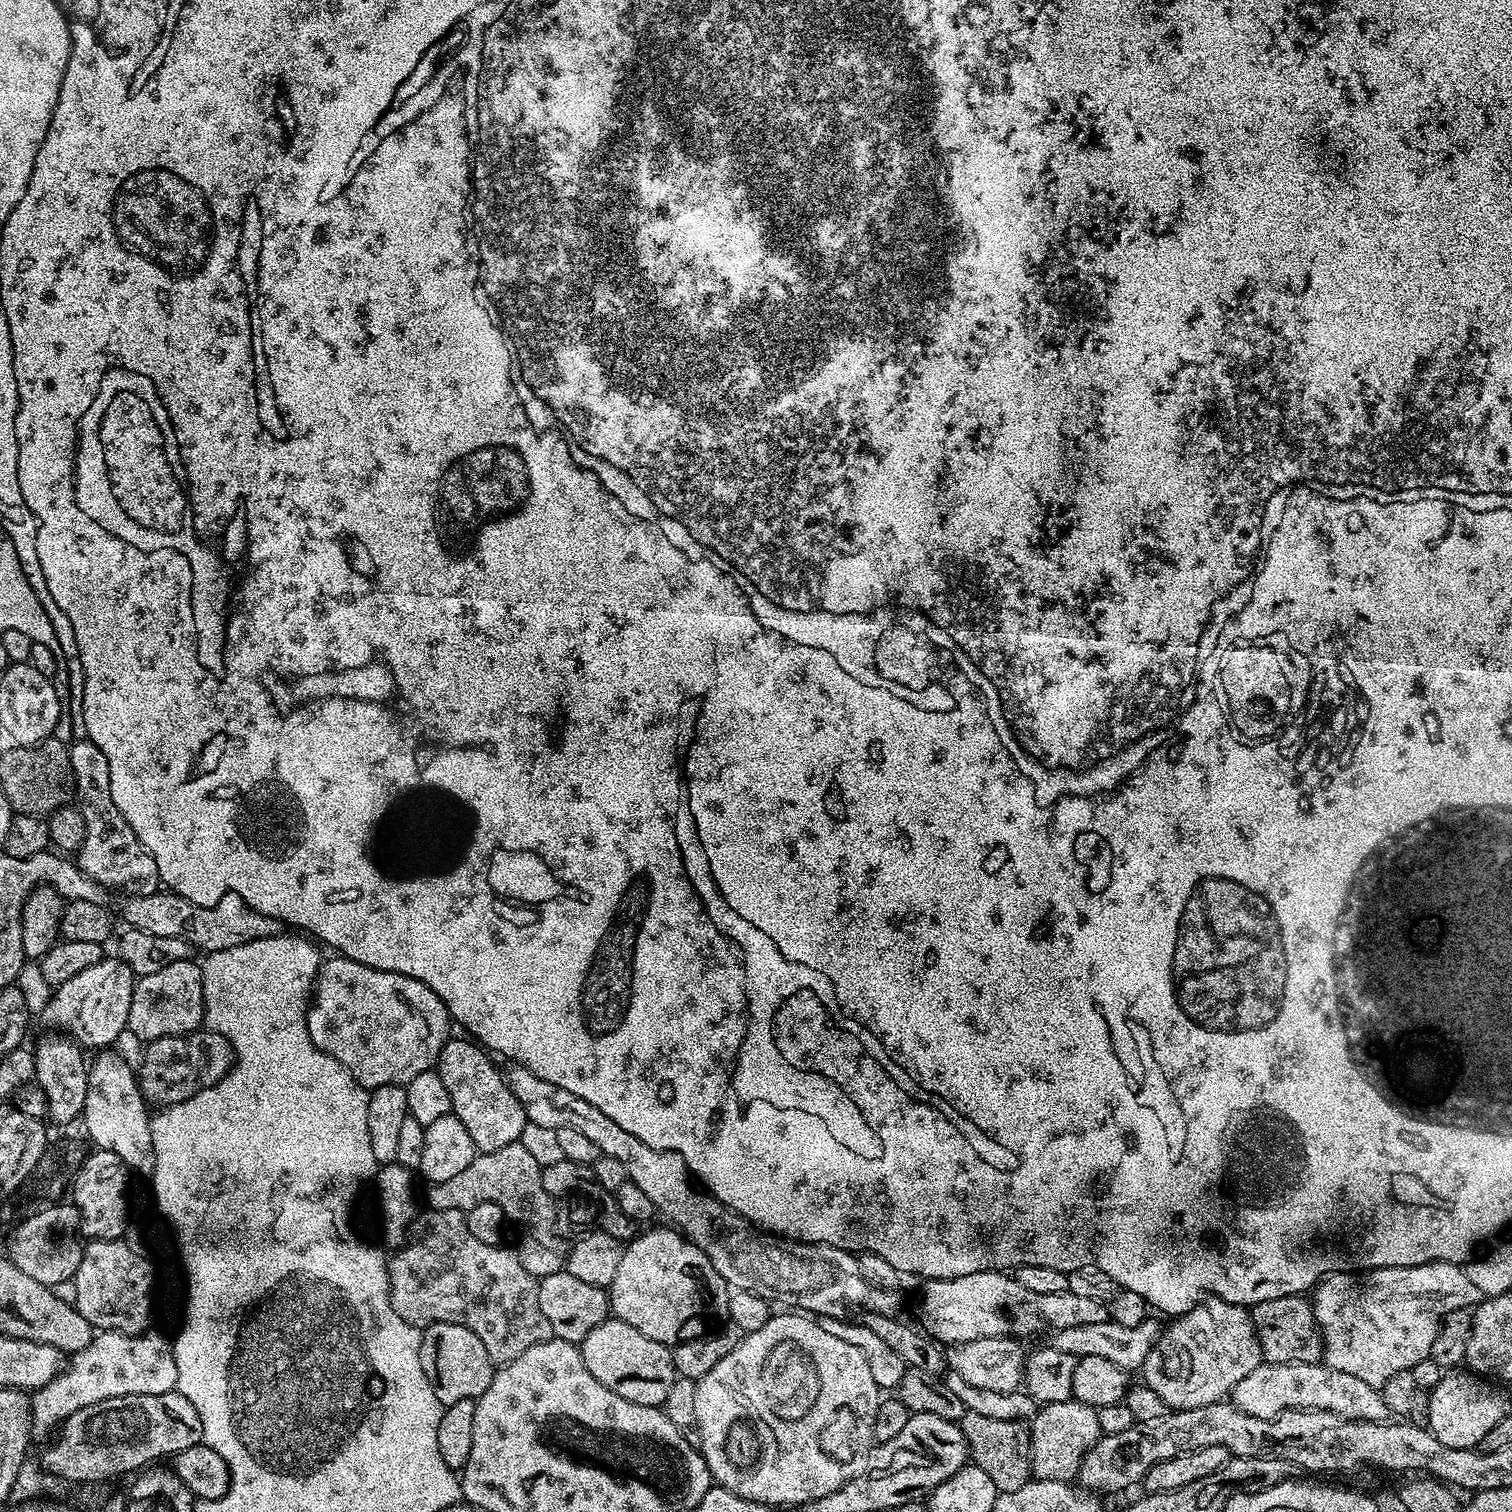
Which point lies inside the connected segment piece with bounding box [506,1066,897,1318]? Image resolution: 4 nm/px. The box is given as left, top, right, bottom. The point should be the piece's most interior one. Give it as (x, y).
(820, 1279)

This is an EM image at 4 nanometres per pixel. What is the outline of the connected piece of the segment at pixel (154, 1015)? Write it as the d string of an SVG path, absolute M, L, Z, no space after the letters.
M179 960L135 981L127 1031L133 1032L141 1042L151 1042L163 1036L187 1036L189 1032L195 1032L203 1025L200 1023L204 1020L204 1012L206 1013L206 989L201 965L192 960Z

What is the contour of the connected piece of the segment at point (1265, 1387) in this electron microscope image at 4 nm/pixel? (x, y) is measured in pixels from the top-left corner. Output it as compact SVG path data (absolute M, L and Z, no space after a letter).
M1260 1362L1249 1367L1246 1378L1242 1378L1242 1382L1238 1382L1238 1386L1234 1386L1234 1390L1230 1393L1231 1403L1235 1404L1238 1410L1254 1418L1267 1420L1272 1420L1289 1410L1332 1412L1346 1420L1365 1420L1374 1424L1383 1424L1389 1419L1390 1413L1381 1389L1362 1382L1362 1378L1354 1378L1354 1374L1342 1374L1340 1370L1329 1368L1323 1363L1304 1363Z

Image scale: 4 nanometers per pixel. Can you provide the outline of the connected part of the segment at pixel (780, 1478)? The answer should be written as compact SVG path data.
M773 1315L762 1330L747 1333L744 1340L741 1339L730 1354L726 1354L726 1358L714 1366L716 1376L732 1376L734 1368L738 1370L736 1376L740 1376L742 1364L746 1368L752 1366L752 1370L758 1374L754 1384L762 1386L762 1394L758 1394L758 1400L742 1400L742 1394L734 1398L730 1396L730 1390L726 1392L724 1388L720 1390L720 1398L710 1400L706 1396L706 1406L720 1406L714 1408L720 1412L708 1414L718 1414L724 1418L724 1434L720 1440L698 1440L700 1455L704 1457L712 1479L719 1487L739 1496L746 1494L747 1500L757 1500L769 1506L803 1506L809 1500L837 1492L855 1476L863 1476L868 1467L868 1454L874 1447L874 1414L878 1414L882 1399L882 1389L870 1375L870 1366L866 1358L862 1358L862 1350L858 1350L858 1346L850 1346L850 1342L842 1342L842 1338L826 1334L820 1323L807 1315L792 1315L796 1316Z

